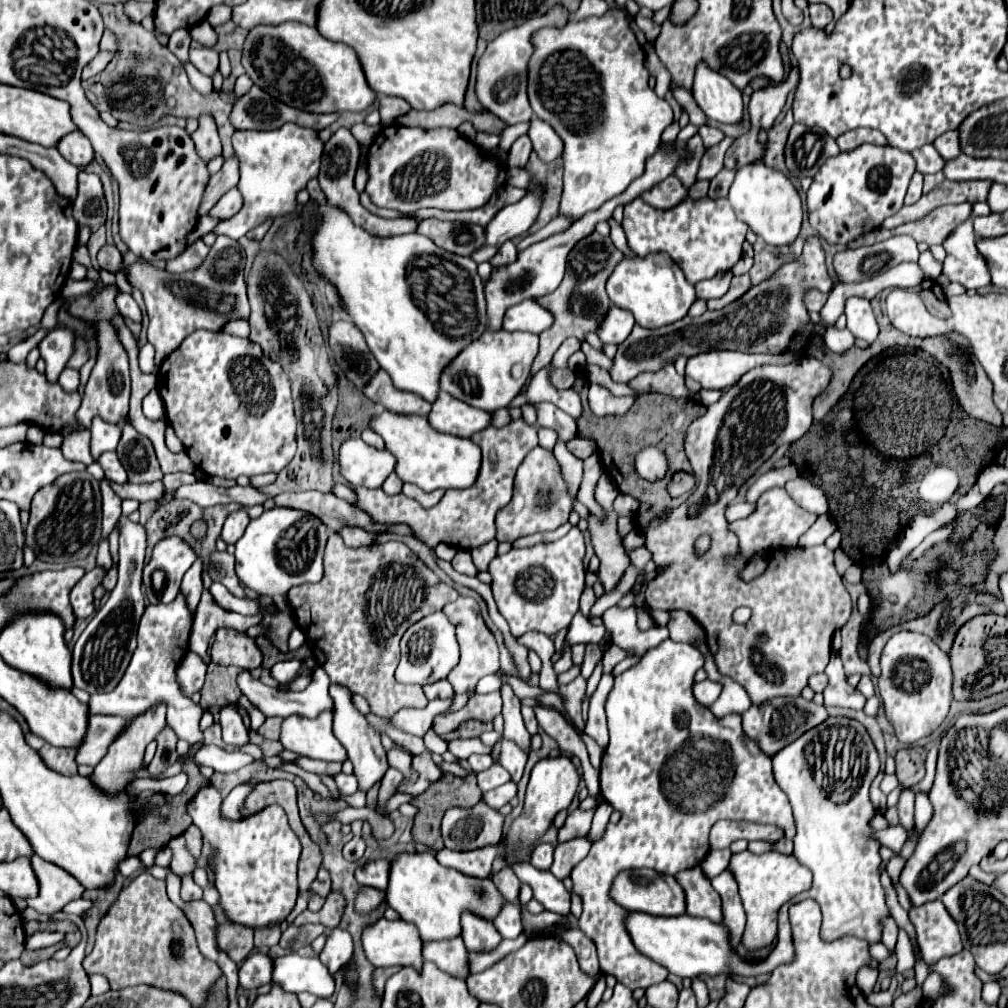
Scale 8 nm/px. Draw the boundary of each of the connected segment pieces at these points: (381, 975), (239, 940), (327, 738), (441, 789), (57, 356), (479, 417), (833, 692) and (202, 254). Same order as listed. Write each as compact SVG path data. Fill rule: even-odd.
M389 967L389 969L377 969L377 971L375 971L375 987L377 987L379 993L383 993L385 981L387 981L393 973L397 973L397 971L399 971L399 967Z
M221 925L217 927L217 945L235 963L241 963L253 951L253 929L243 925Z
M329 711L321 713L317 719L287 717L281 725L279 741L287 751L301 757L321 759L321 761L347 761L347 751L333 735L333 715Z
M445 773L445 777L439 783L431 785L425 793L421 793L413 801L413 805L419 807L419 813L415 817L415 825L413 825L413 831L411 831L413 833L413 841L425 845L431 851L443 849L445 847L443 839L441 839L441 819L443 819L443 813L447 809L451 809L451 807L473 807L477 801L481 801L481 795L483 793L477 787L477 779L475 777L461 779L461 777L455 777L451 773Z
M53 329L39 345L37 349L41 351L41 357L47 363L45 377L49 383L55 383L59 373L63 371L67 359L73 353L73 333L67 329Z
M441 391L427 421L435 431L469 439L473 433L491 427L493 415L475 409L469 403L461 403L459 399L453 399L451 395L445 395L445 391Z
M837 653L831 655L831 661L825 669L829 677L829 685L823 691L825 695L825 707L845 707L845 709L855 709L861 711L865 707L865 697L847 683L847 677L843 673L843 663Z
M197 241L193 245L189 245L179 257L171 259L167 263L167 271L169 273L181 273L181 271L195 271L203 259L209 255L209 247L203 241Z

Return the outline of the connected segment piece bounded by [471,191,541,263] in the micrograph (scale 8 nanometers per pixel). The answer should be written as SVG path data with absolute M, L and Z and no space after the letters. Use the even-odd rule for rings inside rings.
M537 191L537 193L527 193L515 205L503 207L491 219L491 223L485 227L485 247L473 251L471 259L475 263L489 261L497 253L501 243L525 233L533 225L533 221L537 219L539 205L541 205L541 197L539 197L539 191Z

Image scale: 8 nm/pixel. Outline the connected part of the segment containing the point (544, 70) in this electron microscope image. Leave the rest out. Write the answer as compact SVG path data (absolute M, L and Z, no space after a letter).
M609 9L603 17L587 17L583 21L571 17L563 29L541 29L533 37L533 43L537 49L529 61L529 101L535 115L545 119L565 143L561 213L579 219L625 191L633 179L645 173L647 159L659 149L663 129L673 123L673 111L647 85L645 51L629 29L625 13L617 9Z

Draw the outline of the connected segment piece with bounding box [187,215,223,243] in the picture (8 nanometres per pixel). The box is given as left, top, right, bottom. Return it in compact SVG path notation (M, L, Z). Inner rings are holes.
M203 215L201 219L199 219L199 227L197 227L197 231L193 231L191 235L189 235L189 243L193 243L197 237L203 237L205 233L209 233L209 231L213 231L213 227L217 227L217 223L221 223L223 219L219 219L219 217L213 217L213 215Z

